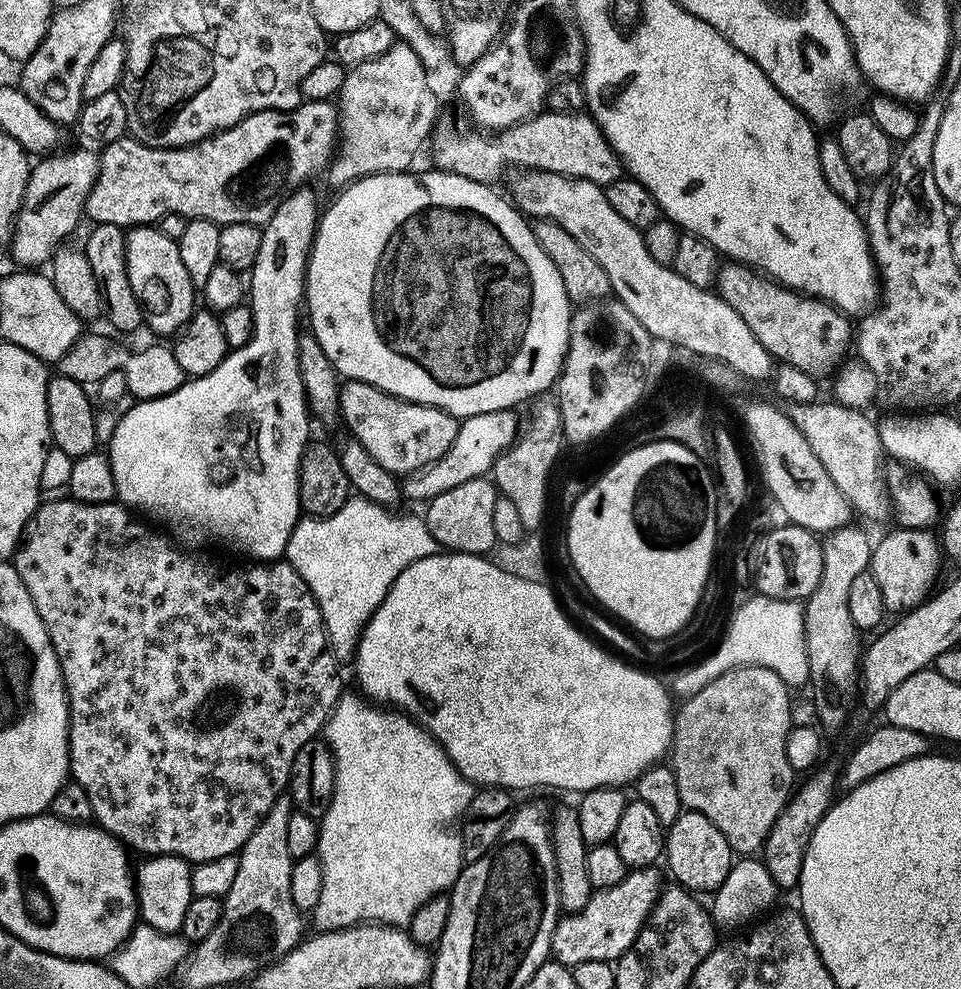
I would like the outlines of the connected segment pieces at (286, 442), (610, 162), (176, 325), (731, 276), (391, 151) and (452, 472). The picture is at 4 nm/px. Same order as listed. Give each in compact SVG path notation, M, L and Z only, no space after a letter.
M305 186L297 188L295 192L289 192L287 198L278 206L278 210L274 210L274 214L268 220L268 223L263 225L262 246L258 249L258 258L254 262L254 266L246 280L246 288L250 293L250 307L253 314L253 330L249 341L241 348L231 349L228 357L218 366L214 366L214 370L210 370L210 374L185 379L183 386L178 390L174 390L174 394L166 394L162 398L133 403L133 408L124 417L121 415L117 419L114 434L106 444L106 455L114 474L116 500L129 510L135 510L137 513L145 512L146 515L153 516L157 520L157 522L155 521L157 525L165 524L165 526L160 526L167 529L181 545L189 544L189 546L184 546L192 550L200 550L196 548L202 547L203 544L225 544L226 547L233 548L234 551L248 556L244 558L249 561L276 562L284 556L286 546L290 542L290 534L294 530L297 520L301 519L302 516L300 506L300 459L304 453L304 448L310 443L310 435L308 436L310 413L308 400L304 397L302 374L300 373L298 342L301 333L296 332L296 327L299 326L300 320L302 324L302 305L306 300L306 281L308 278L308 255L312 253L312 243L316 237L316 225L318 223L316 196L310 189L311 187Z
M545 110L531 120L515 124L513 128L505 128L495 133L496 140L492 140L484 148L484 176L488 182L496 182L507 168L512 170L531 170L533 172L553 172L562 176L573 176L578 180L589 180L601 186L612 184L621 179L622 165L619 156L610 146L610 142L602 134L596 121L587 114L575 112L553 112Z
M137 226L125 235L124 241L130 290L140 301L143 323L160 335L157 337L175 337L198 308L198 290L190 282L186 266L182 266L179 243L166 238L159 226Z
M739 262L725 263L717 271L716 290L741 314L773 359L795 366L817 380L833 375L845 361L852 344L852 325L849 317L831 304L784 288Z
M399 40L385 54L347 71L338 97L337 151L326 170L332 189L347 187L362 177L413 167L416 154L437 125L438 98L426 75L428 70L416 52Z
M503 408L497 412L487 412L477 416L466 416L460 420L460 429L450 445L450 450L438 462L429 468L424 468L405 479L402 492L405 497L412 500L427 502L433 500L438 494L446 494L446 490L454 490L454 486L462 486L462 482L479 480L491 473L494 462L516 441L522 424L516 421L515 411Z

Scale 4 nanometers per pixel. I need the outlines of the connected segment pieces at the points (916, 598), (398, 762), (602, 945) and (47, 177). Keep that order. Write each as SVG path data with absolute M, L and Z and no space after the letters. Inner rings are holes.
M896 526L893 529L893 532L886 533L880 541L878 539L875 541L872 549L870 571L874 582L878 582L878 586L882 590L882 602L885 609L889 613L903 614L924 603L933 589L937 587L936 579L940 576L940 560L942 561L942 544L937 537L935 540L931 536L933 534L931 531L922 528L902 528Z
M341 695L336 703L336 708L330 714L322 733L328 748L334 758L336 777L334 778L334 794L330 798L330 810L318 821L320 825L320 842L318 855L322 866L322 898L314 909L316 916L316 928L330 932L340 928L349 928L352 925L375 922L377 924L389 924L395 926L407 925L408 920L431 896L447 893L460 876L460 870L466 861L462 854L462 842L460 833L455 827L448 828L452 823L463 817L464 812L470 806L474 785L471 780L460 773L450 762L450 758L444 752L444 747L436 741L430 733L421 728L410 716L403 715L395 710L385 710L380 706L373 706L363 695Z
M655 867L629 871L622 882L593 891L590 902L582 911L561 915L552 935L552 956L559 963L569 966L578 962L619 960L621 954L632 948L660 897L662 883L656 871Z
M80 148L77 152L48 154L37 159L26 186L26 198L22 198L16 225L12 228L12 256L20 266L44 266L56 254L56 249L84 216L84 203L100 173L100 158L94 151ZM61 155L61 156L60 156ZM40 160L40 161L39 161ZM44 264L44 265L40 265Z

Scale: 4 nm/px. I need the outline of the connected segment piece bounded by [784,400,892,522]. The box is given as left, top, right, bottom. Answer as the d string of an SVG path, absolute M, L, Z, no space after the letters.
M829 400L829 402L816 401L814 403L792 403L787 405L784 410L787 416L790 418L792 422L796 425L797 428L802 430L803 437L806 438L806 442L809 443L810 448L814 451L814 456L818 458L819 462L821 462L822 466L826 467L827 473L830 474L830 478L833 478L834 484L838 486L838 488L842 491L842 494L848 500L848 503L853 507L853 509L860 515L860 513L866 516L870 520L874 520L876 522L880 522L891 515L891 501L888 498L886 493L886 482L882 475L882 468L880 472L880 462L882 458L884 459L884 451L881 446L881 438L879 427L874 420L870 420L862 410L854 410L850 407L846 407L842 404L834 400Z

